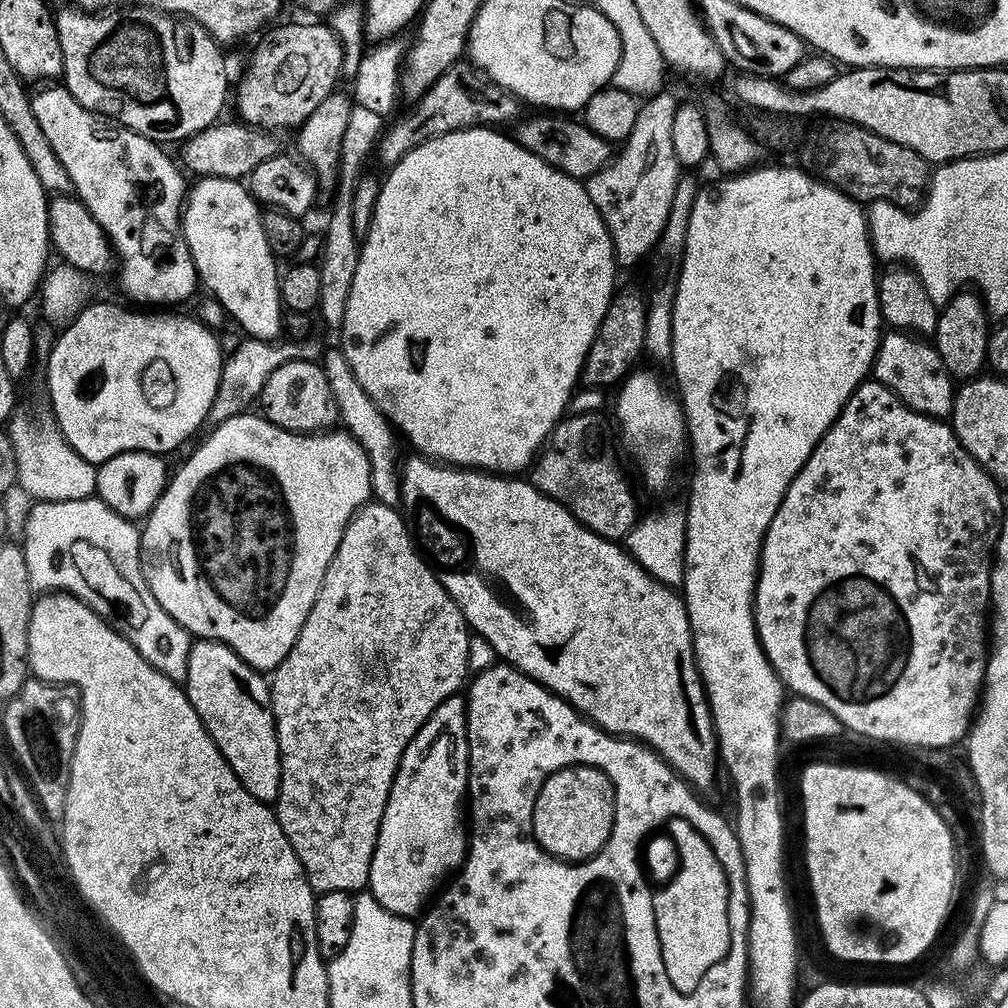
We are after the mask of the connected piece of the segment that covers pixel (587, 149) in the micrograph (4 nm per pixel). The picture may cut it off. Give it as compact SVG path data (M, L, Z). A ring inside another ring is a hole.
M564 114L536 115L540 116L532 116L529 120L521 119L515 125L517 128L516 132L514 131L514 139L517 144L521 144L523 148L530 150L538 158L542 158L542 162L546 162L562 174L581 182L587 182L613 159L613 145L598 134L594 134L594 130L590 130L587 124L579 119L569 118Z

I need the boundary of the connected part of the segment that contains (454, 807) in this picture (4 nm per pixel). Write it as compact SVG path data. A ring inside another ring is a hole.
M457 694L443 700L406 746L396 777L390 786L390 798L382 814L378 842L374 846L374 858L370 862L367 891L378 898L378 902L382 902L386 910L399 916L415 917L441 887L440 879L444 875L447 877L455 873L464 863L466 824L465 821L464 824L460 821L460 799L463 801L468 791L467 713L468 706L463 695Z

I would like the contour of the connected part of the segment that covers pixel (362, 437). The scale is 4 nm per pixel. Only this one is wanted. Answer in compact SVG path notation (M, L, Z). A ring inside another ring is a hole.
M338 346L325 347L322 352L322 367L326 374L326 382L330 382L330 394L334 394L336 415L339 423L358 441L366 458L370 462L370 486L372 496L377 504L400 504L400 470L401 465L396 464L397 433L392 424L378 410L378 406L362 390L362 382L354 378L354 370L350 362L346 362L346 354Z

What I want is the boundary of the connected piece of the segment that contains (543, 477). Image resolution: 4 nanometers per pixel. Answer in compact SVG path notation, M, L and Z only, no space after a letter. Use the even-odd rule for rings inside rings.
M587 412L581 416L569 415L561 419L556 428L549 434L544 447L536 454L530 465L530 483L554 502L562 505L580 524L585 524L591 532L604 536L608 540L623 541L627 532L635 526L638 519L636 512L636 496L632 493L632 484L623 480L614 469L608 468L612 456L604 452L604 420L603 415Z

